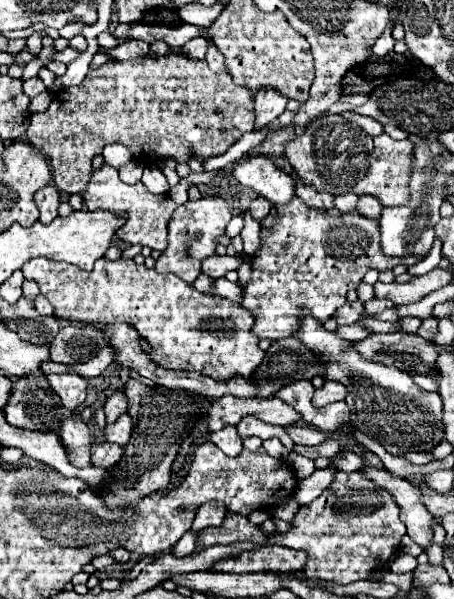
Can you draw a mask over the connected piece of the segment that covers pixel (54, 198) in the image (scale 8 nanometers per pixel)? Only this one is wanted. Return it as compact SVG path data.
M55 186L41 188L41 190L35 194L35 204L37 204L39 210L41 210L39 222L47 224L47 222L51 222L53 218L57 218L57 206L59 206L59 192L57 192L57 188L55 188Z

